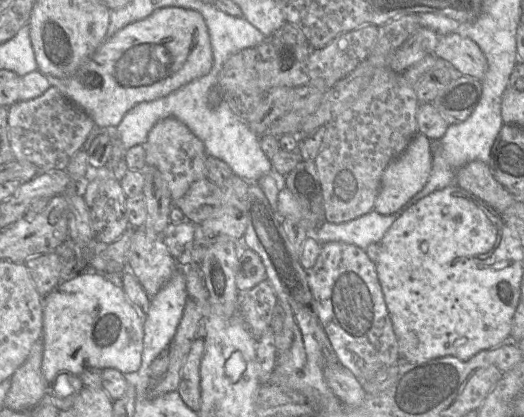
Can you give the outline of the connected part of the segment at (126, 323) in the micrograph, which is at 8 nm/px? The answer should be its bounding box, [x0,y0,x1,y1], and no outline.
[41,273,144,385]

